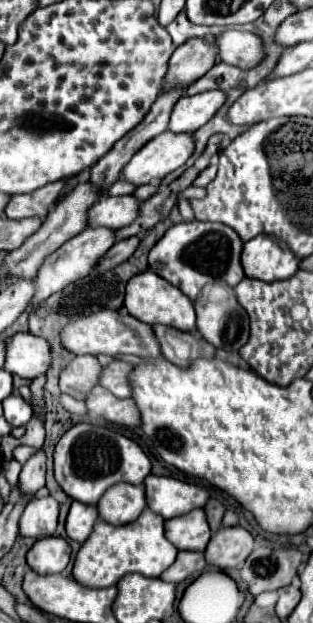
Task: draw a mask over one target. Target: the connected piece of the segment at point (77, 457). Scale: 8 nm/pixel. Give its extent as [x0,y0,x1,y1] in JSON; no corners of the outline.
[54,423,150,503]

